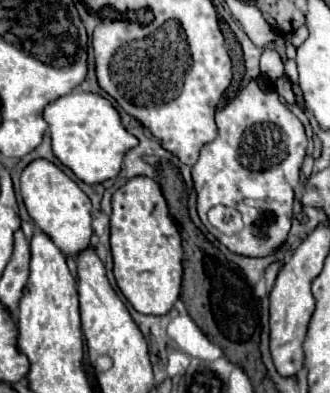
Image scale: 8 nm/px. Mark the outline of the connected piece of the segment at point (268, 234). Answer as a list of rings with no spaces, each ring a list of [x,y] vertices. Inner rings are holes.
[[[251,80],[235,100],[231,100],[225,108],[221,108],[215,114],[215,124],[217,124],[217,138],[203,146],[199,160],[191,168],[191,178],[193,178],[193,188],[197,194],[197,212],[201,222],[207,226],[207,230],[223,244],[227,246],[233,254],[241,256],[251,256],[251,258],[263,258],[275,254],[281,244],[287,240],[289,230],[291,230],[291,214],[293,214],[293,188],[299,184],[299,170],[305,158],[307,150],[307,136],[301,126],[301,122],[287,110],[285,104],[281,104],[279,96],[275,90],[263,92],[255,80]],[[247,198],[259,198],[265,200],[261,208],[249,208],[245,204]],[[211,206],[229,206],[235,208],[243,214],[243,228],[235,232],[233,236],[221,234],[217,228],[213,228],[207,220],[207,212]]]

